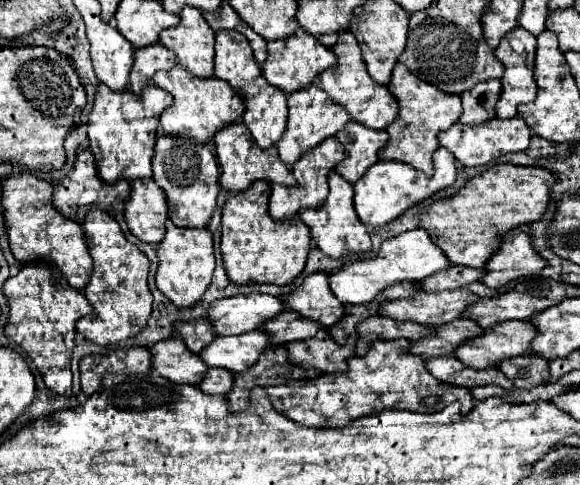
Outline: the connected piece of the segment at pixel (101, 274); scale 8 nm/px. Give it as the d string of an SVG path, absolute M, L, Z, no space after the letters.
M93 210L93 214L85 218L83 232L93 258L93 274L83 294L93 306L93 314L77 322L77 332L83 334L85 340L101 346L133 338L147 328L147 320L151 316L153 296L147 286L151 262L135 244L127 242L121 226L107 212L101 214L101 210Z

